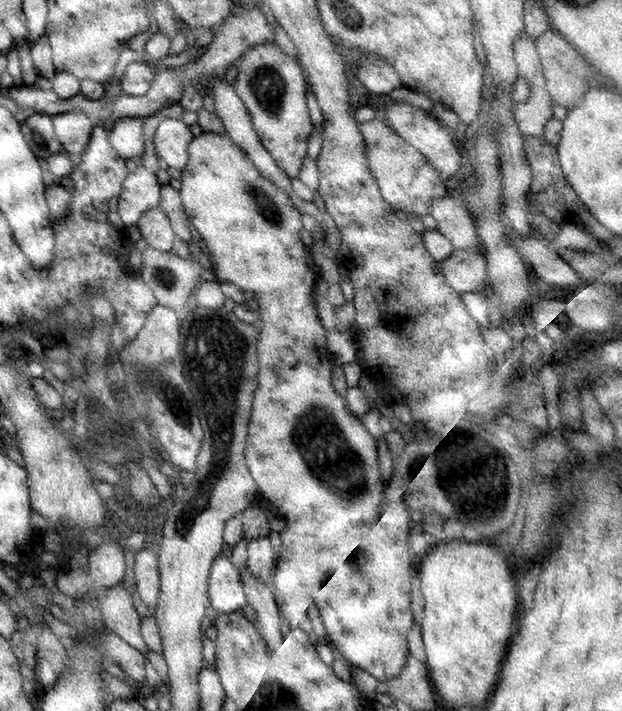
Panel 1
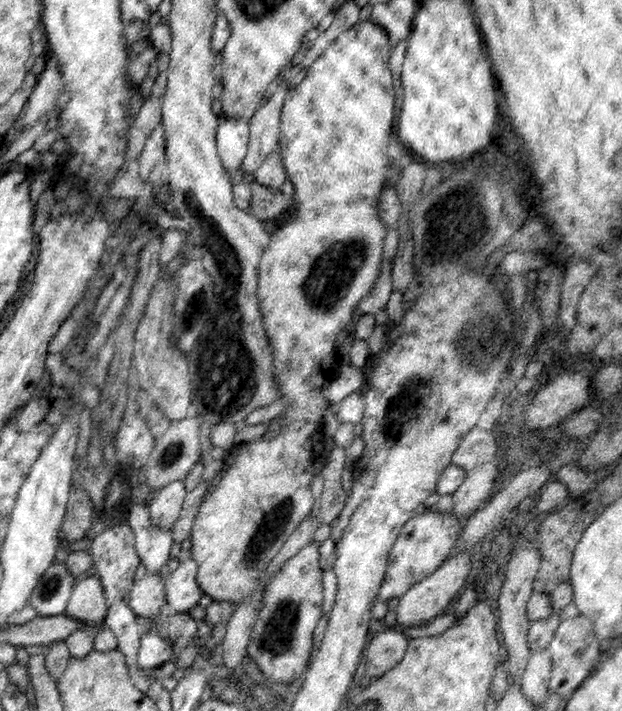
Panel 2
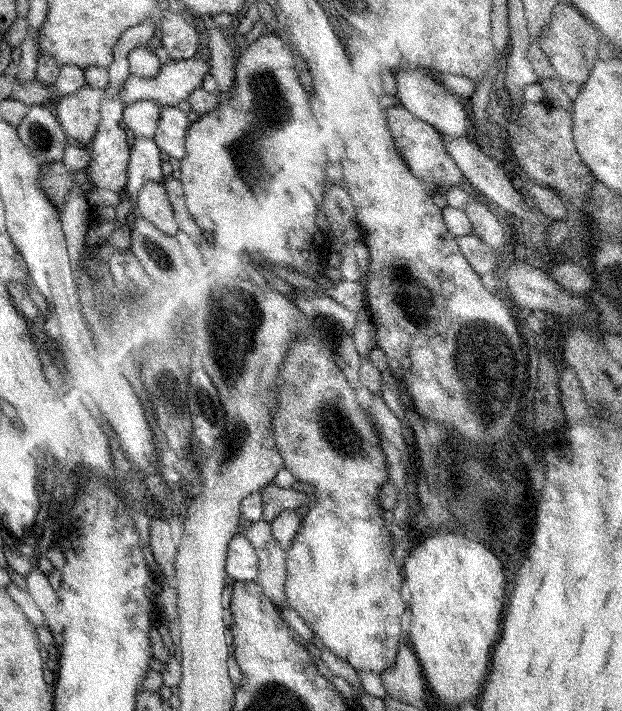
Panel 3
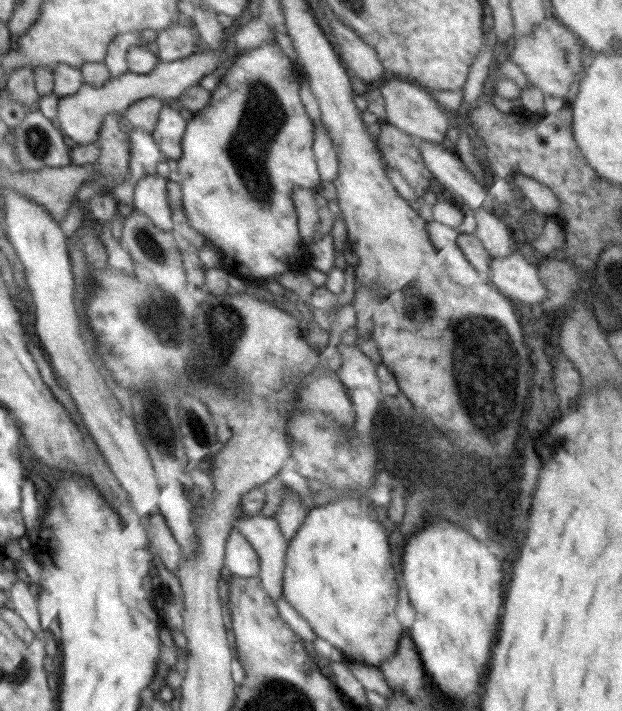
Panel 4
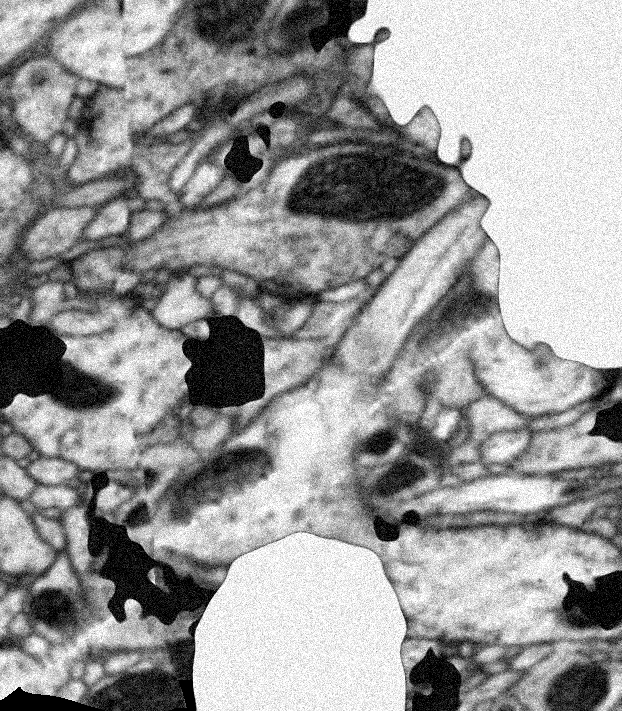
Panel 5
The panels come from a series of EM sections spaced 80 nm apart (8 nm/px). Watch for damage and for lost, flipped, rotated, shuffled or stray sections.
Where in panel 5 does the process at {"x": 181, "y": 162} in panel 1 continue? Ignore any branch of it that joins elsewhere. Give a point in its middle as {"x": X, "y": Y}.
{"x": 50, "y": 471}

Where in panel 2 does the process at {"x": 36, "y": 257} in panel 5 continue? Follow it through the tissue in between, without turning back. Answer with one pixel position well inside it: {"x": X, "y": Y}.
{"x": 430, "y": 596}

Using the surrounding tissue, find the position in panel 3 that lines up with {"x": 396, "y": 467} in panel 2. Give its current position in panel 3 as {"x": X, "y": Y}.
{"x": 401, "y": 236}

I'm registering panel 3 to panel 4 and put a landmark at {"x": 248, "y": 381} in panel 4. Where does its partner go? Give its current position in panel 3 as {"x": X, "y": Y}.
{"x": 262, "y": 366}

